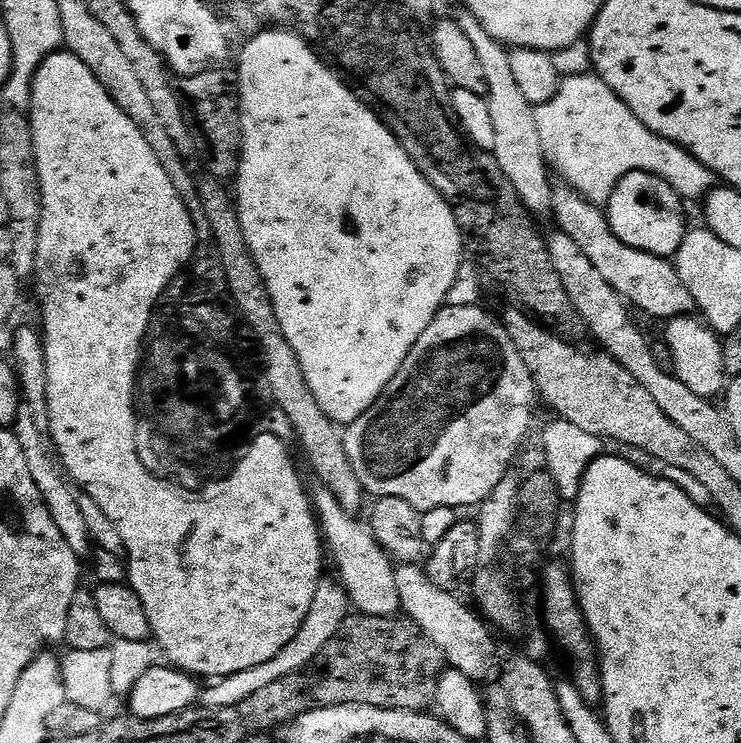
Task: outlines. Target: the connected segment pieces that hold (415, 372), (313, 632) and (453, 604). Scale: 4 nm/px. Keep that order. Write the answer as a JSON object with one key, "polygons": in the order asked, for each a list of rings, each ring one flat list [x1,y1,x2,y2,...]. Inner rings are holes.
{"polygons":[[[475,303,441,308,430,326,422,330,422,338,414,342,406,362,398,366,398,374,390,378,390,386,382,390,378,402,343,429,346,458,350,458,350,466,369,497,402,498,421,514,439,508,463,510,471,504,483,504,498,482,509,475,508,467,513,467,529,439,538,393,503,323,480,307]],[[322,578,318,582,318,590,314,592,314,602,310,602,310,610,294,638,286,642,286,646,270,662,262,662,262,666,254,666,250,670,242,670,233,676,225,676,217,679,209,688,205,687,200,693,199,703,206,708,236,708,238,702,246,702,258,690,263,690,265,686,271,686,273,682,278,682,278,678,286,678,286,674,294,674,302,670,314,658,318,658,318,653,334,634,342,626,342,622,350,615,350,601,343,584,339,579]],[[401,564,396,568,396,585,403,615,434,642,444,655,449,669,461,671,466,678,481,682,496,668,496,640,493,631,475,607,463,604,456,592,447,592,428,580,427,571,420,564]]]}

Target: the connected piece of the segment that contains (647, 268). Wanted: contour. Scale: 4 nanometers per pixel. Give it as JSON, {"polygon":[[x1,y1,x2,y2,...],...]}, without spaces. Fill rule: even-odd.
{"polygon":[[563,182,553,187,551,215,556,216,555,227,570,236,571,241,585,252,586,258,590,258,590,262,600,271,602,278,606,278,606,282,610,282,616,293,637,313,645,312,656,320,667,322,693,311,690,290,686,290,671,259,626,246,626,242,612,233,607,215]]}

